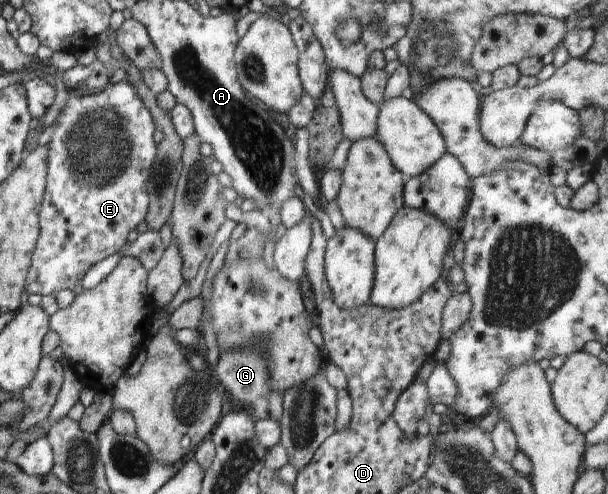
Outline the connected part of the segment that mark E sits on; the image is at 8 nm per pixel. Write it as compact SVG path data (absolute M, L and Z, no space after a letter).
M127 80L120 82L107 83L105 88L96 93L75 93L68 91L65 105L62 108L60 115L56 118L55 128L51 132L51 140L48 142L48 157L47 157L47 180L45 194L40 206L39 226L40 233L32 252L32 261L26 276L25 288L29 294L57 294L60 290L74 290L77 281L82 279L91 266L97 262L107 258L118 252L118 250L127 242L127 235L130 230L144 220L144 216L148 207L148 194L146 184L148 182L148 174L152 167L152 162L157 150L157 140L159 136L159 128L156 126L151 113L146 109L141 97L137 94L134 86Z

